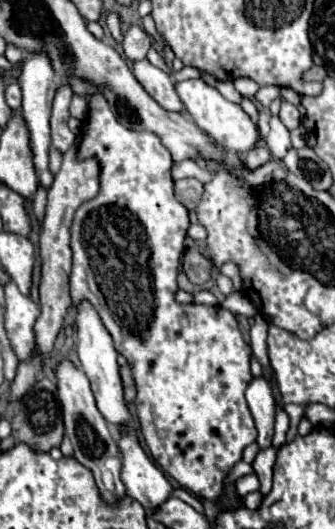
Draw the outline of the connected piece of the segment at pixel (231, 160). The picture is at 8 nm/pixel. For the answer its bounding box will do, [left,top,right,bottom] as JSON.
[175,79,261,167]

